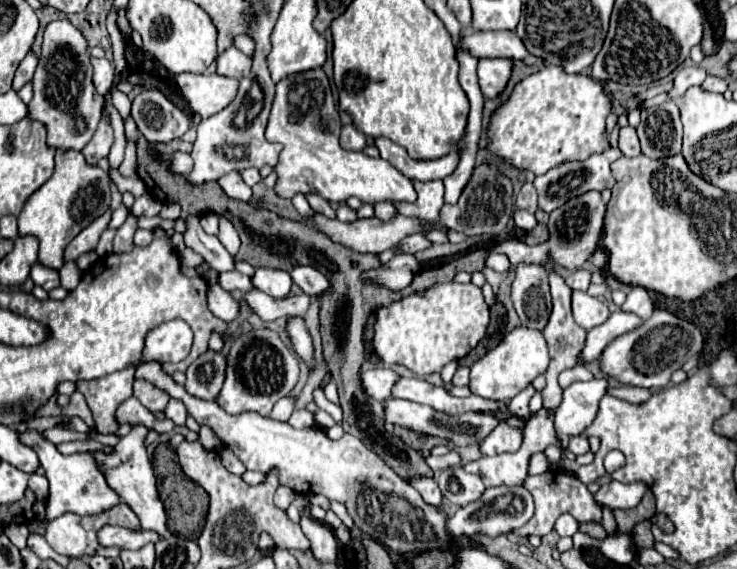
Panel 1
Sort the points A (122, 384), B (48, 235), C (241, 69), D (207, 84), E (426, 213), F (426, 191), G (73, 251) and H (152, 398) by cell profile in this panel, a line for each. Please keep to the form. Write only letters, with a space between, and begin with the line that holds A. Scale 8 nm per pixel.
A
B
C
D
E F
G
H

